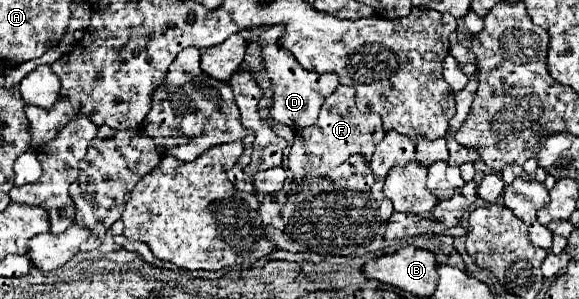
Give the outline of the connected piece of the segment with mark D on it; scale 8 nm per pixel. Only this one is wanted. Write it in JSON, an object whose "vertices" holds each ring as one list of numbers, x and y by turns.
{"vertices":[[267,29,259,37,253,37,253,43,261,43,261,55,263,55,263,71,267,73,271,81,273,91,273,105,269,107,269,117,277,123,285,123,289,127,309,127,313,121,317,121,317,113,323,105,323,101,335,91,339,85,339,79,335,73,315,73,303,69,291,53,285,53,283,49,277,49,277,37,281,35,281,29]]}

